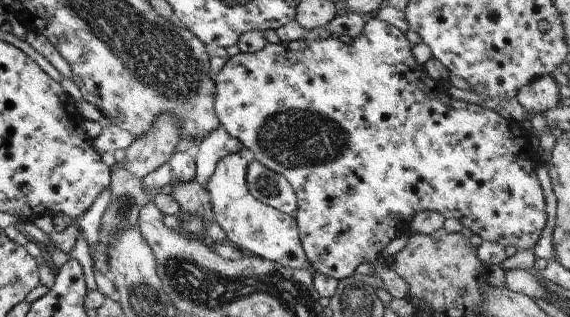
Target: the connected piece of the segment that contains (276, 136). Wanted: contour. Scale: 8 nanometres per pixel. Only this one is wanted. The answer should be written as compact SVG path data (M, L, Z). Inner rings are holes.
M374 16L363 25L361 35L353 39L329 37L319 41L302 38L292 42L266 43L260 52L239 52L223 64L213 80L216 85L213 107L221 127L244 145L249 158L282 175L294 189L296 211L293 218L302 250L311 269L324 276L343 280L354 273L359 263L375 261L380 257L380 251L394 237L408 233L410 219L419 212L437 212L444 219L455 219L479 239L499 243L503 247L511 245L516 251L533 249L545 227L545 202L536 178L543 165L531 146L530 132L518 122L503 119L501 115L481 107L479 103L456 100L447 84L436 83L427 75L423 65L417 64L411 54L412 47L403 32Z

